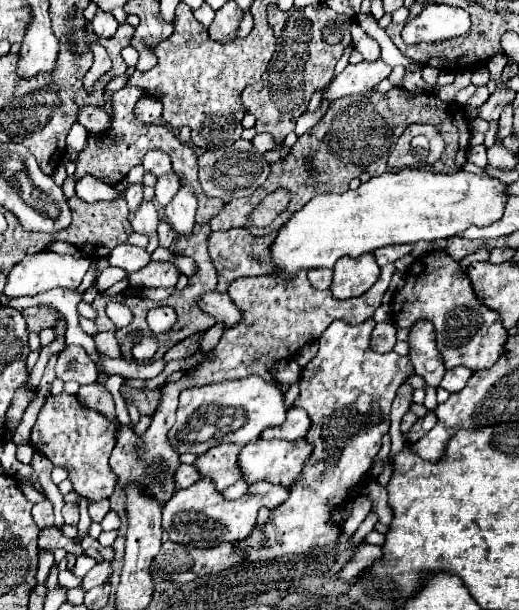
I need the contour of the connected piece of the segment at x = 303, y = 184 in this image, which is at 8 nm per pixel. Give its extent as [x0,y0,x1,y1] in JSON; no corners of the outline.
[210,88,470,236]

